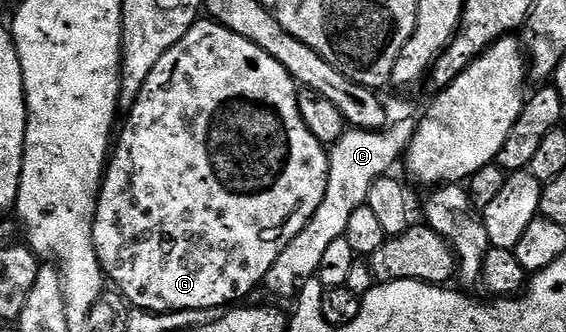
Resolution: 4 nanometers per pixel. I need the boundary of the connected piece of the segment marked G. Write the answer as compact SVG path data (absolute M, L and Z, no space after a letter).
M198 20L185 33L183 40L179 40L179 44L167 51L159 64L155 64L151 76L147 76L147 84L143 84L143 92L137 97L137 103L127 112L126 118L129 119L125 127L122 130L120 127L115 149L105 167L101 192L97 195L97 211L93 217L93 243L101 269L105 271L108 281L128 300L130 307L152 314L172 310L221 310L248 299L245 297L257 285L260 287L264 283L275 260L295 240L295 236L303 232L327 192L330 151L315 140L315 136L311 136L311 128L303 122L298 93L297 83L287 68L275 60L275 56L267 56L267 52L251 44L251 40L212 20Z

